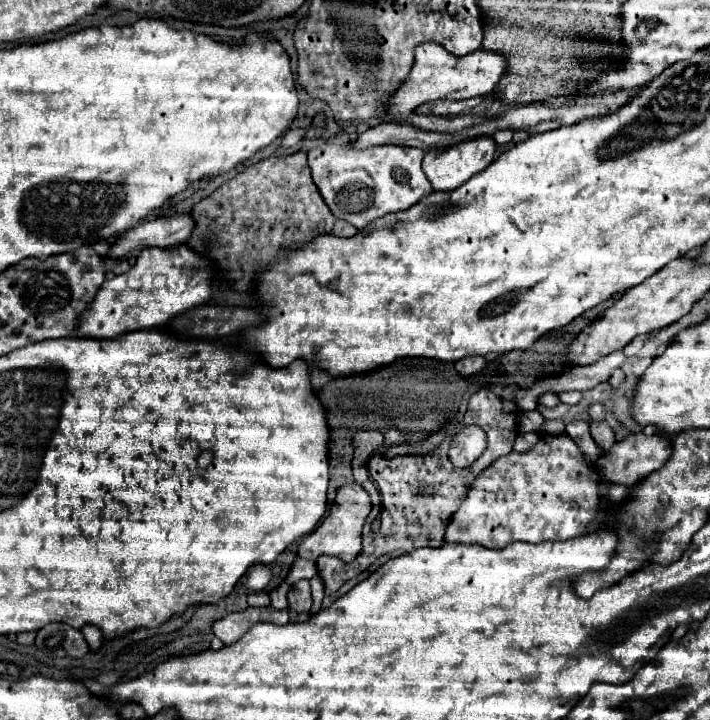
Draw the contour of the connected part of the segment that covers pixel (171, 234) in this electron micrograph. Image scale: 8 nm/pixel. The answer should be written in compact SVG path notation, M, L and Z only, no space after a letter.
M189 214L143 222L135 228L127 230L125 234L121 234L121 238L117 238L111 244L107 258L123 258L129 252L145 248L145 246L169 248L169 246L185 244L191 230L193 230L193 218Z

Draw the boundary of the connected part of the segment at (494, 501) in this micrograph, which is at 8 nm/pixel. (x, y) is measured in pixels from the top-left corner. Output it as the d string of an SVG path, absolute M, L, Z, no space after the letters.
M541 436L533 450L525 454L511 452L495 460L485 468L475 484L469 488L467 498L453 514L445 528L445 542L463 542L463 544L481 544L485 548L505 548L517 540L523 542L545 542L545 540L569 540L585 534L591 528L597 528L597 516L601 510L599 500L599 480L593 466L589 466L579 452L577 444L567 436Z

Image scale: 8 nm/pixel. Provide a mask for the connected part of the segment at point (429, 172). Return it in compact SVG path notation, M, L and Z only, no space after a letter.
M475 138L445 150L429 150L423 158L423 172L433 190L455 190L471 176L479 174L493 162L497 144L493 138Z

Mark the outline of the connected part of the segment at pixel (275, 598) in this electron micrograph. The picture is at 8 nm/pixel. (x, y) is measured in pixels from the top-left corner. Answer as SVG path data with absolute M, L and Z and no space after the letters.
M283 582L283 584L279 584L273 592L269 592L269 596L271 596L271 606L273 606L275 610L287 608L287 590L289 590L289 584Z

